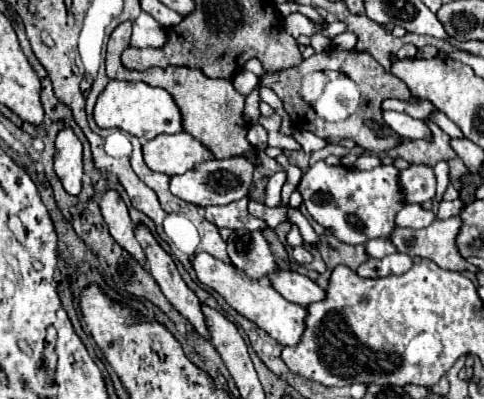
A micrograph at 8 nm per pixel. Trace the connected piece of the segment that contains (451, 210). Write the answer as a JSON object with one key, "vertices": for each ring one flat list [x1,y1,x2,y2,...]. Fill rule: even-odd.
{"vertices":[[455,199,455,201,441,201,439,205,439,211,437,211,437,217,439,219,449,219,449,217,455,217,461,213,463,209,463,201,461,199]]}

